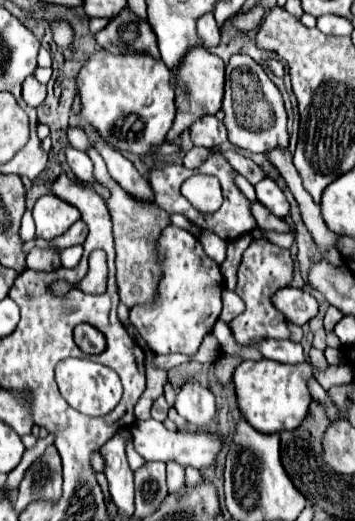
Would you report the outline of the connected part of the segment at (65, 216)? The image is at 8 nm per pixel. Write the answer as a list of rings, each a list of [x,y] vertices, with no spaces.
[[[52,193],[42,195],[34,205],[36,237],[42,239],[54,239],[66,233],[70,225],[76,223],[78,219],[80,219],[80,211]]]

